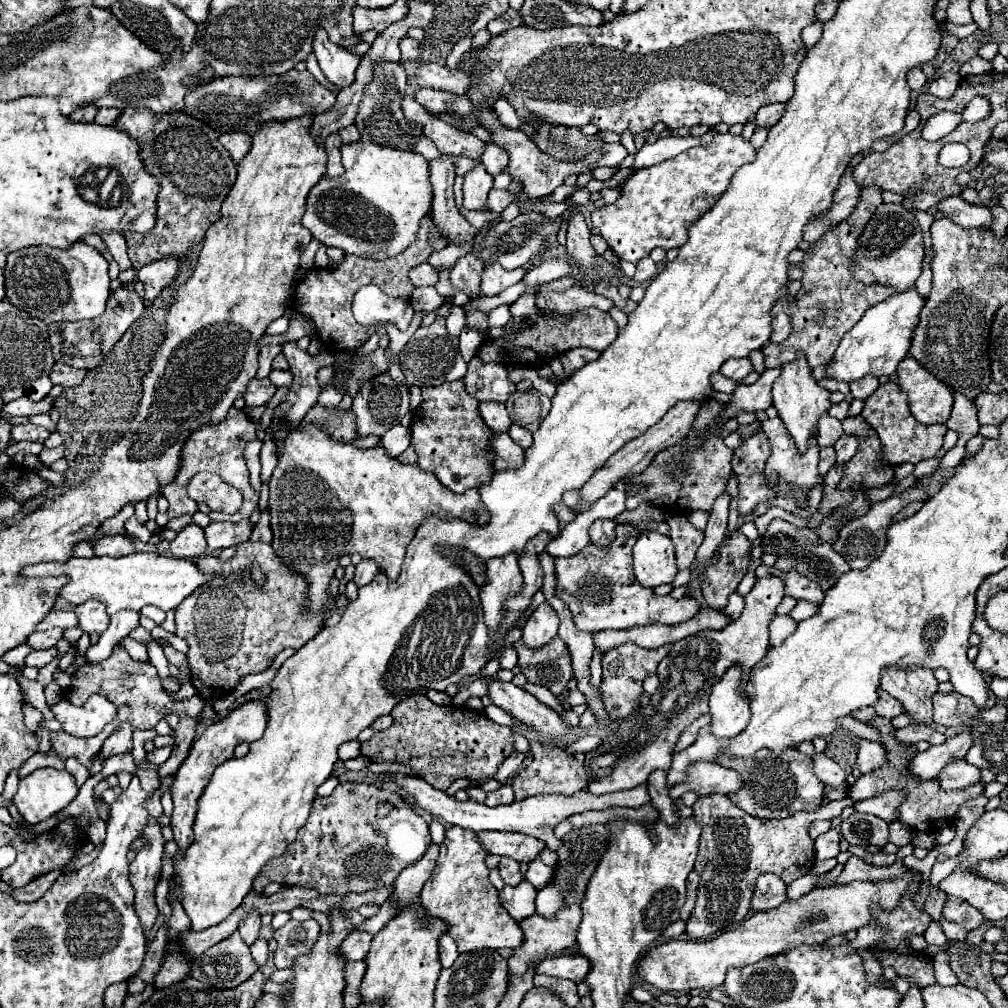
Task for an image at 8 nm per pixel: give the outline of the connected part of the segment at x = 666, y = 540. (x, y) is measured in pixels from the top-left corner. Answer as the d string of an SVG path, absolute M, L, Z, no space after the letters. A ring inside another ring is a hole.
M658 531L640 533L634 545L634 575L644 587L658 587L672 583L678 573L674 559L674 545L668 535Z

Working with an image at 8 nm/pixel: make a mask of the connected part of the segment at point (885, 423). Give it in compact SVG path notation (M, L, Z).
M892 381L880 385L864 401L862 417L878 433L878 439L882 443L882 463L886 465L900 465L900 463L916 465L924 459L936 457L936 453L942 449L942 441L948 431L946 425L924 425L916 421L914 415L910 413L906 393L902 393L902 389Z

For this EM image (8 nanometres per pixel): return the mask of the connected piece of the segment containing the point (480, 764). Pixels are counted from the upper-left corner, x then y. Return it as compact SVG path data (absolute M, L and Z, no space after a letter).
M426 695L400 701L390 715L394 717L392 727L374 733L370 741L362 743L362 755L374 759L376 763L404 763L412 767L420 779L440 791L446 791L452 781L460 777L472 779L472 785L484 783L514 751L510 727L494 723L480 711L456 705L440 707L432 703Z

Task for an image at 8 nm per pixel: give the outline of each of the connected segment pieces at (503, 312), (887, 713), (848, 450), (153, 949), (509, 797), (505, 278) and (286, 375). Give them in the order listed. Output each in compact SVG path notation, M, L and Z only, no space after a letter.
M500 305L491 310L488 318L490 320L490 328L505 326L510 319L509 305Z
M878 689L878 691L880 691L878 693L878 701L874 703L874 711L878 715L882 715L886 719L894 719L896 715L900 715L904 711L904 707L902 707L900 701L896 701L894 697L890 697L884 689Z
M842 435L836 445L836 455L838 455L838 463L848 463L852 459L852 455L858 451L858 441L852 435Z
M162 925L156 933L156 939L152 943L148 943L148 951L144 957L144 963L140 967L140 971L136 973L136 977L140 977L142 981L146 981L148 985L152 983L152 977L158 973L160 965L162 965L162 957L166 953L166 925Z
M502 785L500 789L488 793L488 797L486 797L484 803L486 803L488 807L496 807L496 805L508 805L508 803L512 803L512 801L514 801L512 787L510 787L510 785Z
M486 265L484 273L482 273L482 295L494 297L494 295L502 293L510 285L518 283L524 277L524 273L526 273L524 269L506 271L506 269L500 269L500 265Z
M272 370L268 376L271 383L276 387L289 387L292 383L292 374L289 370Z

